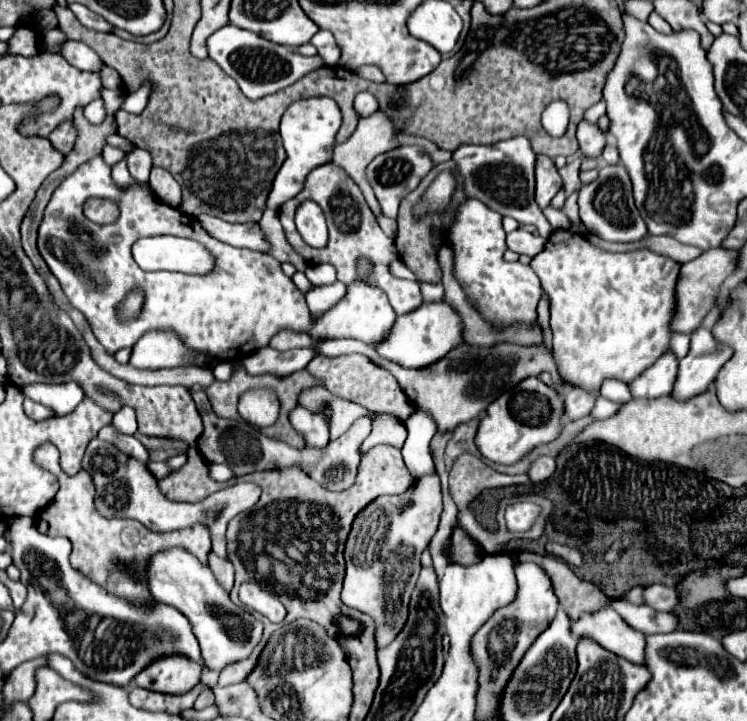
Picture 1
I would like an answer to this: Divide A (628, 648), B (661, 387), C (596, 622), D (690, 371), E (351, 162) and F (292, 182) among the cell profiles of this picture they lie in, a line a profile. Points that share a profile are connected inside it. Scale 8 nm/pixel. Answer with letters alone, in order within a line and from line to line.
A C
B
D
E
F

